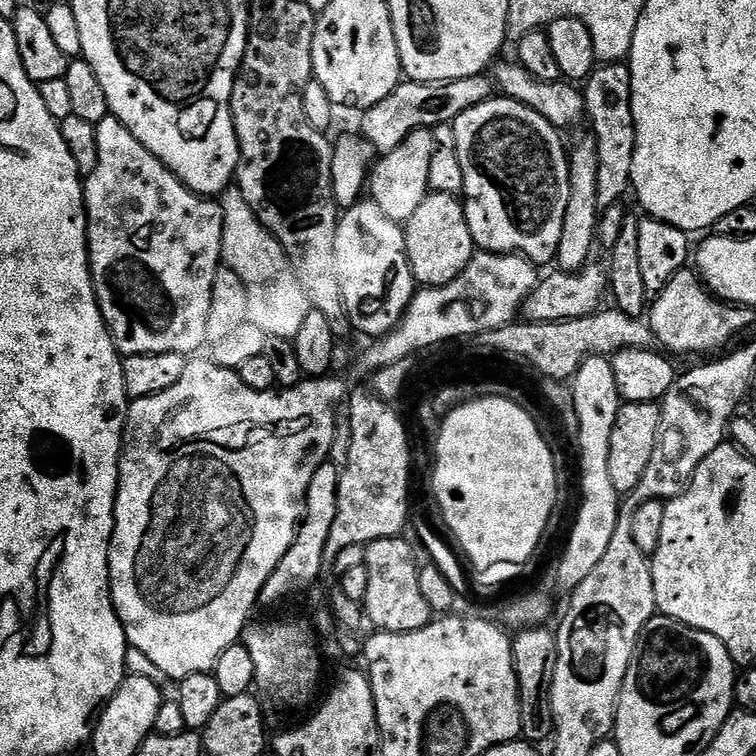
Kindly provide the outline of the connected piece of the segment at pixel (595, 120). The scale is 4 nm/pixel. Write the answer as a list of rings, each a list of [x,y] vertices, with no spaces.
[[[601,63],[593,67],[589,72],[587,80],[583,81],[582,91],[584,94],[584,110],[587,123],[592,123],[591,136],[596,139],[596,154],[598,158],[598,192],[597,206],[600,210],[617,203],[620,196],[629,195],[632,182],[632,159],[634,158],[634,114],[632,113],[632,79],[627,63],[618,64]]]

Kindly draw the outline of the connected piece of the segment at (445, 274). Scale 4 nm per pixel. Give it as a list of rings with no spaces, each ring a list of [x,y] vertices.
[[[432,192],[422,206],[414,210],[407,224],[403,225],[403,230],[412,276],[417,285],[425,288],[437,288],[446,286],[446,282],[454,282],[454,278],[466,270],[474,254],[472,235],[464,217],[464,205],[455,196]]]

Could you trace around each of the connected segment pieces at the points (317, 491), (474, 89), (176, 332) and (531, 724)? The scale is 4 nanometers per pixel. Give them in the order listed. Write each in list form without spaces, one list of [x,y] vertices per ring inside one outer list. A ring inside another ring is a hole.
[[[329,462],[324,464],[310,478],[310,490],[308,491],[308,503],[304,509],[304,518],[300,522],[300,528],[296,531],[294,542],[290,550],[278,562],[274,574],[266,582],[266,586],[260,592],[260,600],[263,603],[276,604],[295,592],[303,593],[317,583],[320,576],[320,567],[326,564],[324,551],[326,550],[326,538],[331,536],[334,526],[334,514],[338,514],[338,482],[340,481],[340,468]]]
[[[484,74],[447,80],[445,84],[401,82],[386,98],[382,98],[382,102],[378,102],[363,113],[365,136],[363,139],[369,145],[372,143],[377,148],[377,153],[383,154],[394,150],[394,146],[402,143],[414,130],[434,129],[439,124],[451,125],[459,116],[466,114],[466,110],[493,99],[493,96],[494,85]]]
[[[109,114],[101,124],[96,125],[98,134],[98,162],[94,170],[83,181],[84,209],[88,215],[88,267],[92,270],[92,285],[96,291],[96,301],[104,319],[112,341],[116,343],[116,350],[121,357],[134,354],[196,354],[200,347],[206,344],[206,317],[210,314],[210,290],[214,286],[214,274],[222,267],[220,247],[224,233],[224,210],[215,199],[200,196],[191,192],[166,165],[150,154],[138,138],[134,138],[125,124],[114,115]]]
[[[537,626],[517,631],[512,636],[514,674],[518,678],[520,695],[520,736],[527,743],[543,745],[554,731],[552,723],[552,683],[558,658],[555,631],[548,626]]]

